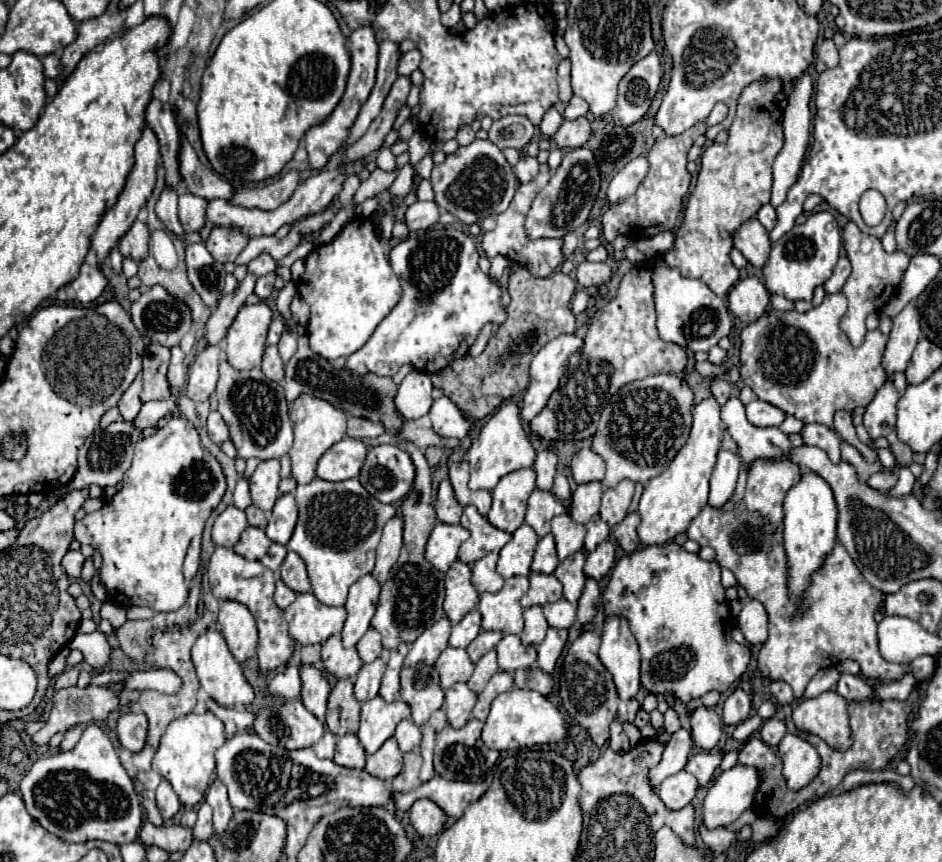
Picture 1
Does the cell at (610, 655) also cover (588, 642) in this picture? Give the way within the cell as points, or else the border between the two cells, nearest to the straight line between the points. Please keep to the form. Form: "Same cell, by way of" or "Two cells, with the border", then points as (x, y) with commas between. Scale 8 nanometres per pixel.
Two cells, with the border (601, 631), (601, 646), (598, 650), (599, 659), (605, 666), (605, 669), (611, 673), (619, 699), (623, 701), (635, 699)

